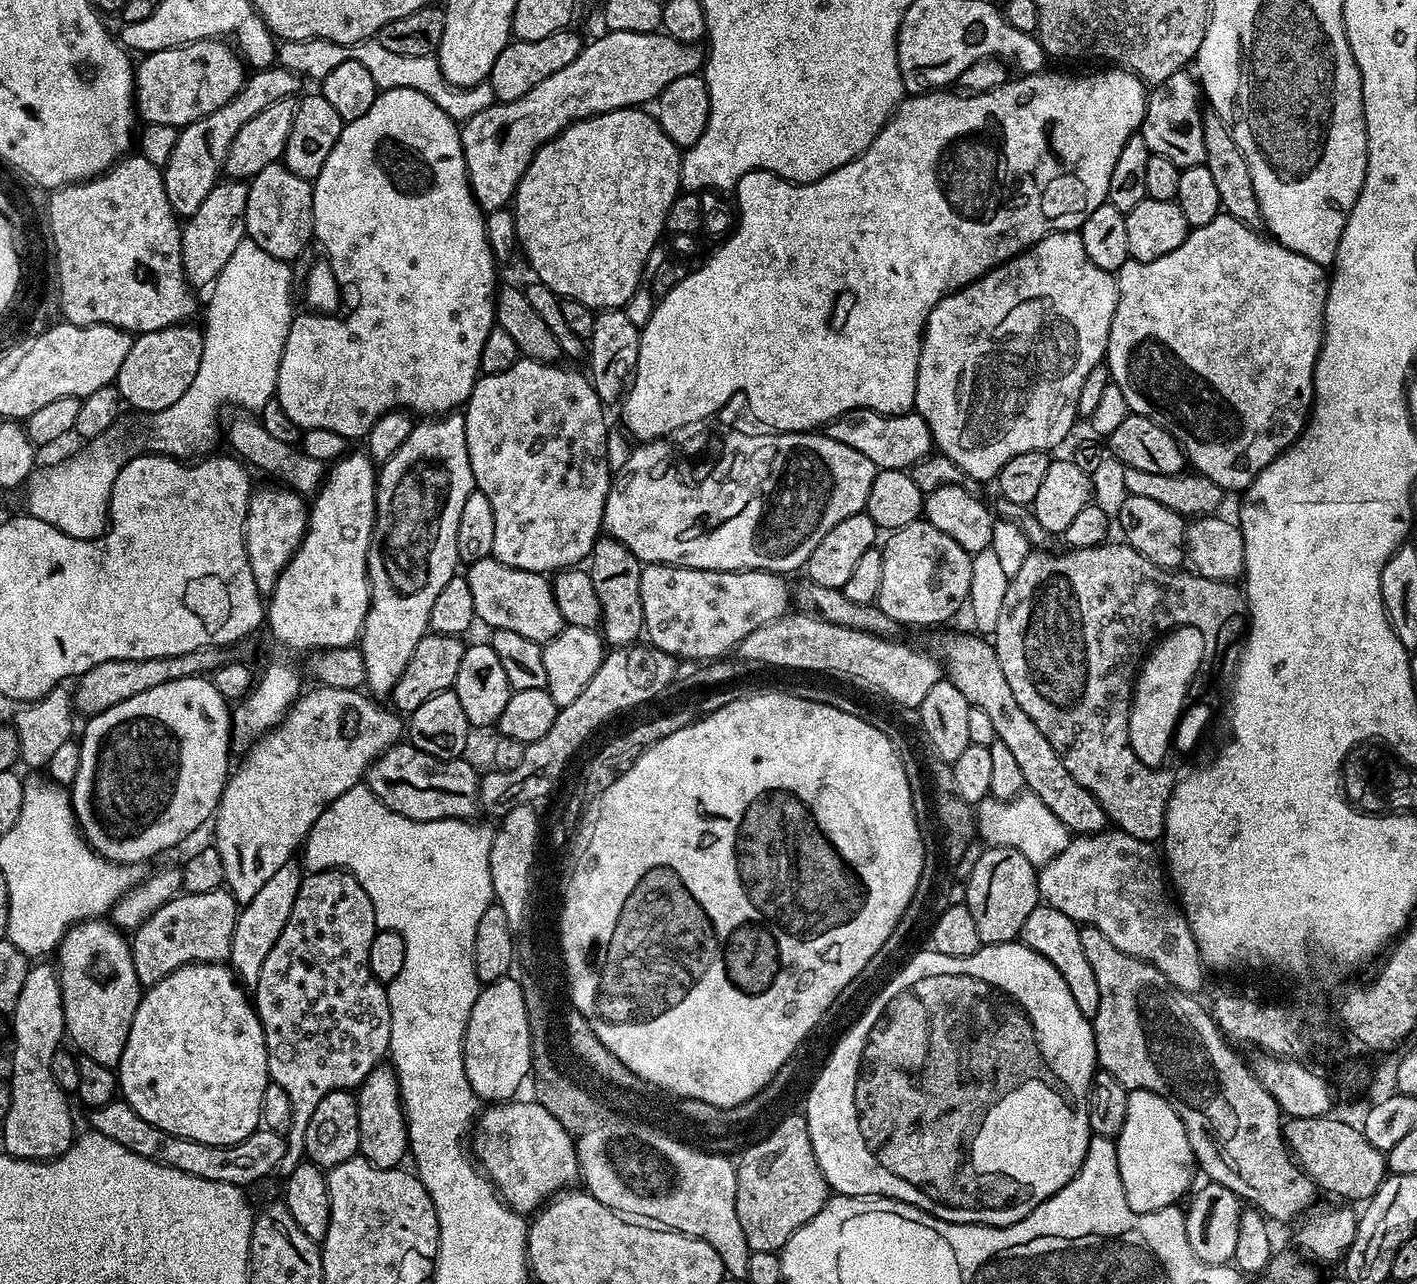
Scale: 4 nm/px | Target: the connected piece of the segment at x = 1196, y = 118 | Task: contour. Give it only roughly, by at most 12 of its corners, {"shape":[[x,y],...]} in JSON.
{"shape":[[1175,72],[1148,93],[1139,135],[1181,170],[1203,164],[1202,89]]}

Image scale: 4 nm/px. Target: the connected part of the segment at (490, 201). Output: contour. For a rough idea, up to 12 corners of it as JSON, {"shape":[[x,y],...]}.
{"shape":[[610,32],[517,100],[463,121],[485,213],[571,124],[648,106],[703,47]]}

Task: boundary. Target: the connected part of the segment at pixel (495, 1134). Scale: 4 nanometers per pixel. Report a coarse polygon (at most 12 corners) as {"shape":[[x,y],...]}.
{"shape":[[532,1098],[479,1113],[470,1148],[532,1214],[581,1179],[576,1140]]}

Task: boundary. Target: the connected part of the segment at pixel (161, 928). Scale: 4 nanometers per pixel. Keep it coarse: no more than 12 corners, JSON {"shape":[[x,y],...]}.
{"shape":[[184,892],[130,936],[141,985],[227,961],[238,905]]}

